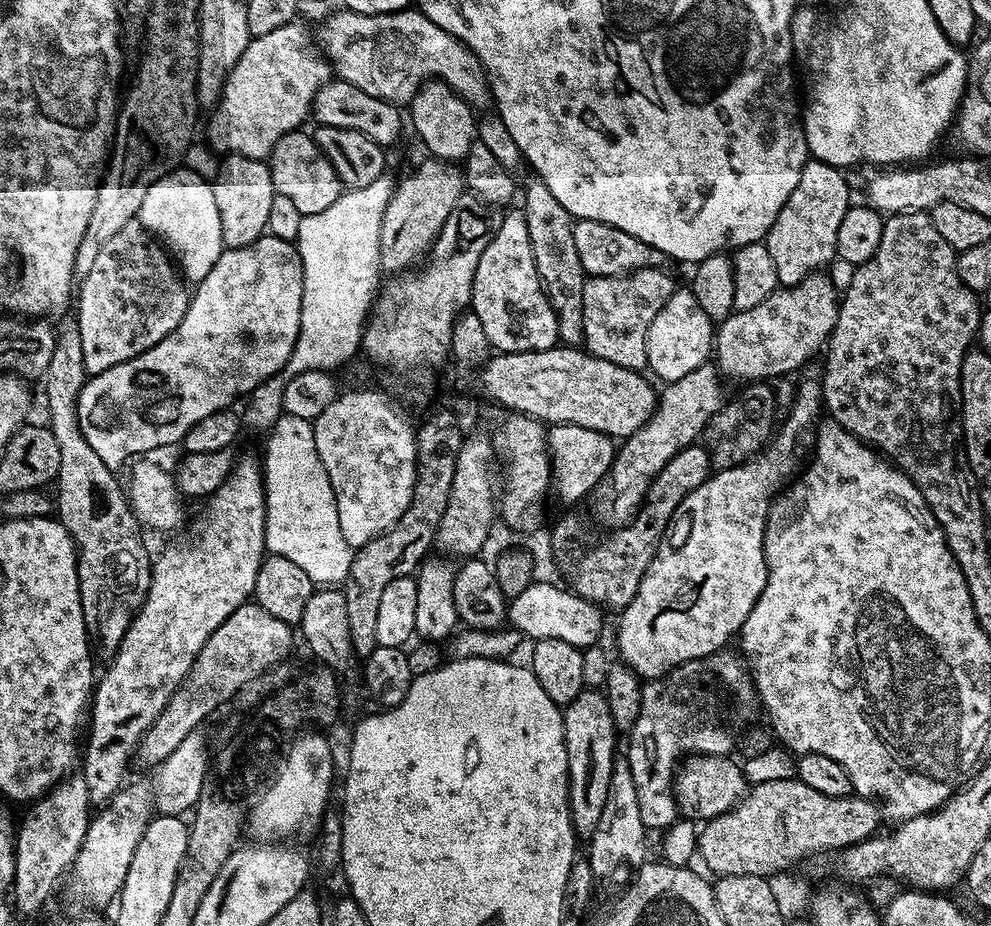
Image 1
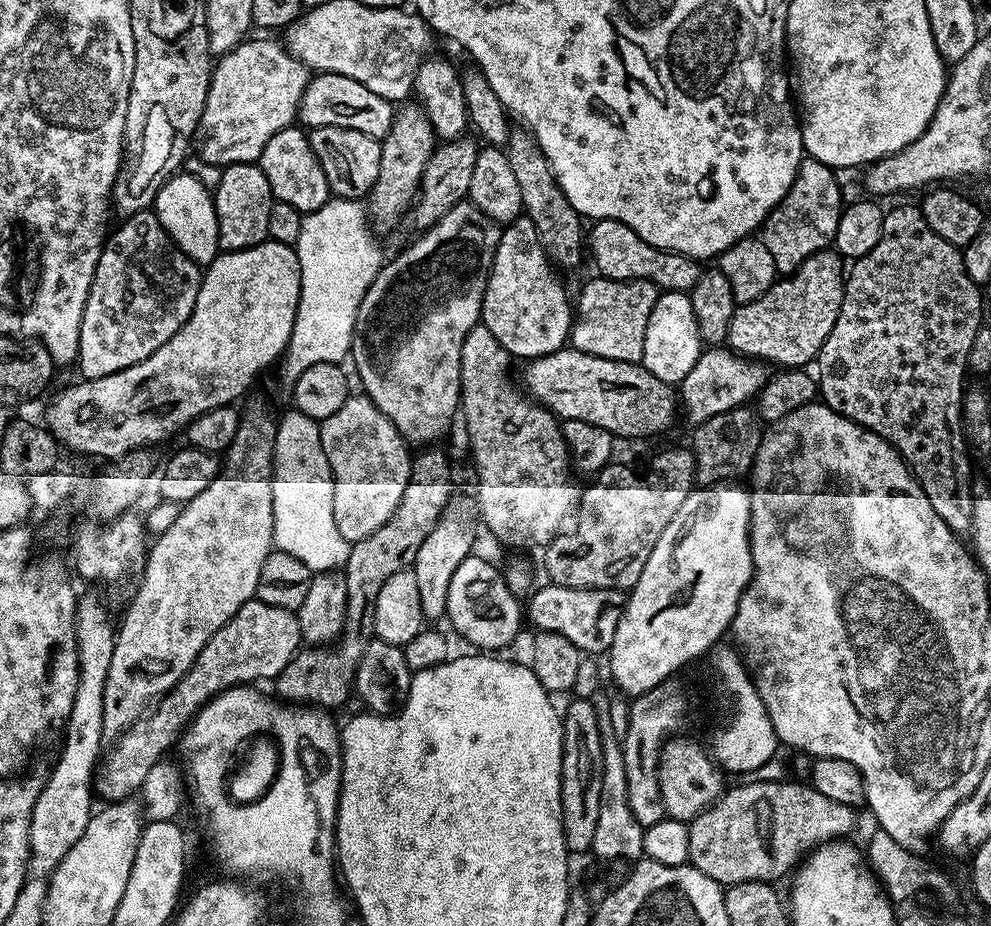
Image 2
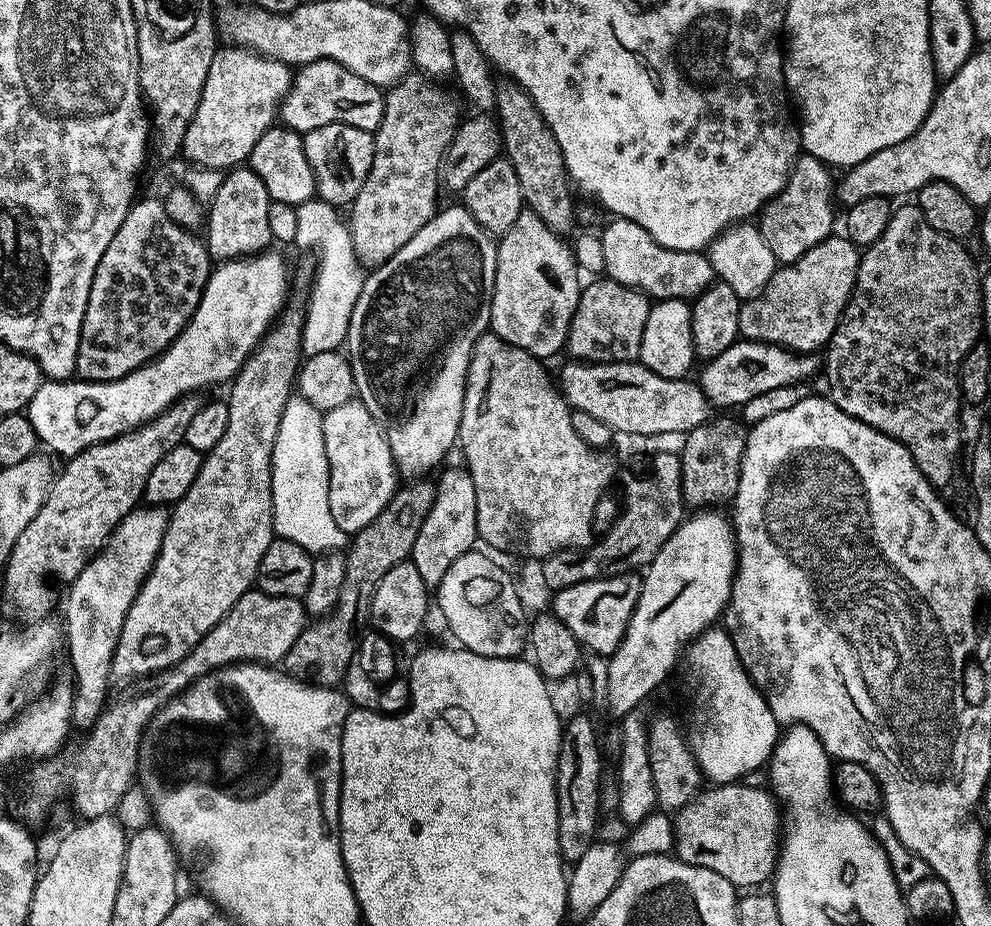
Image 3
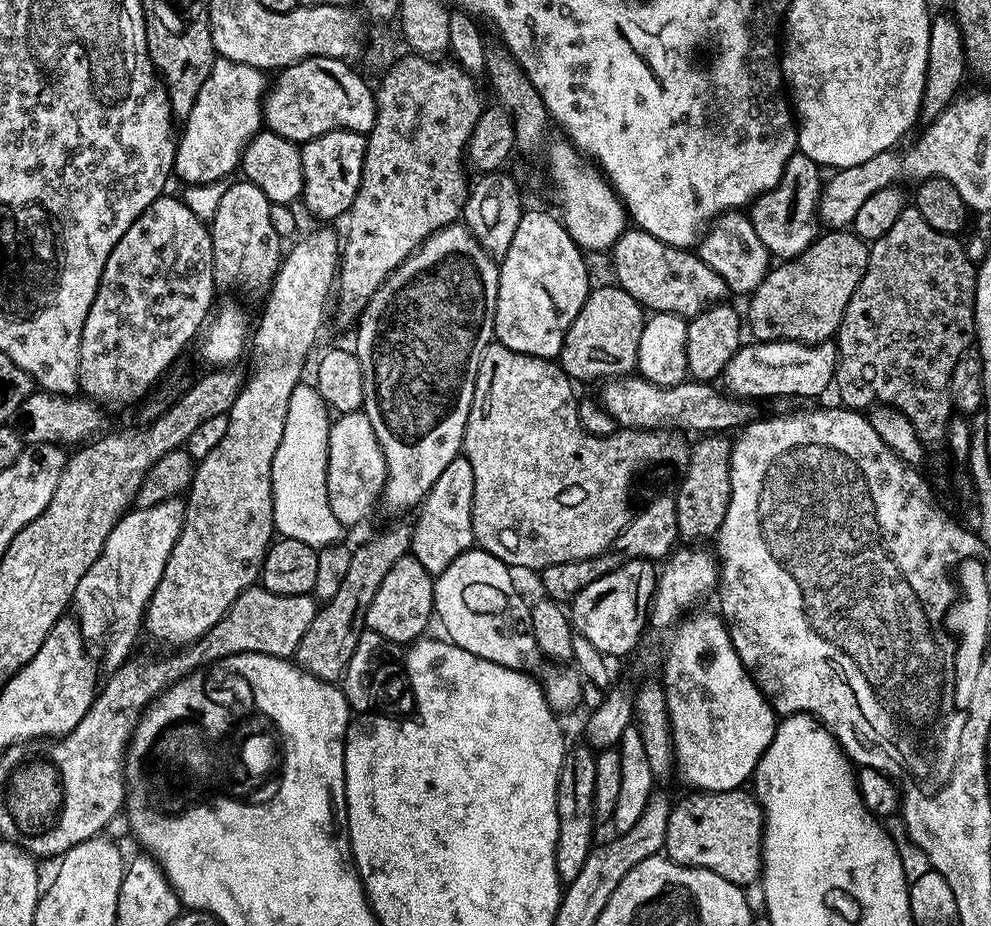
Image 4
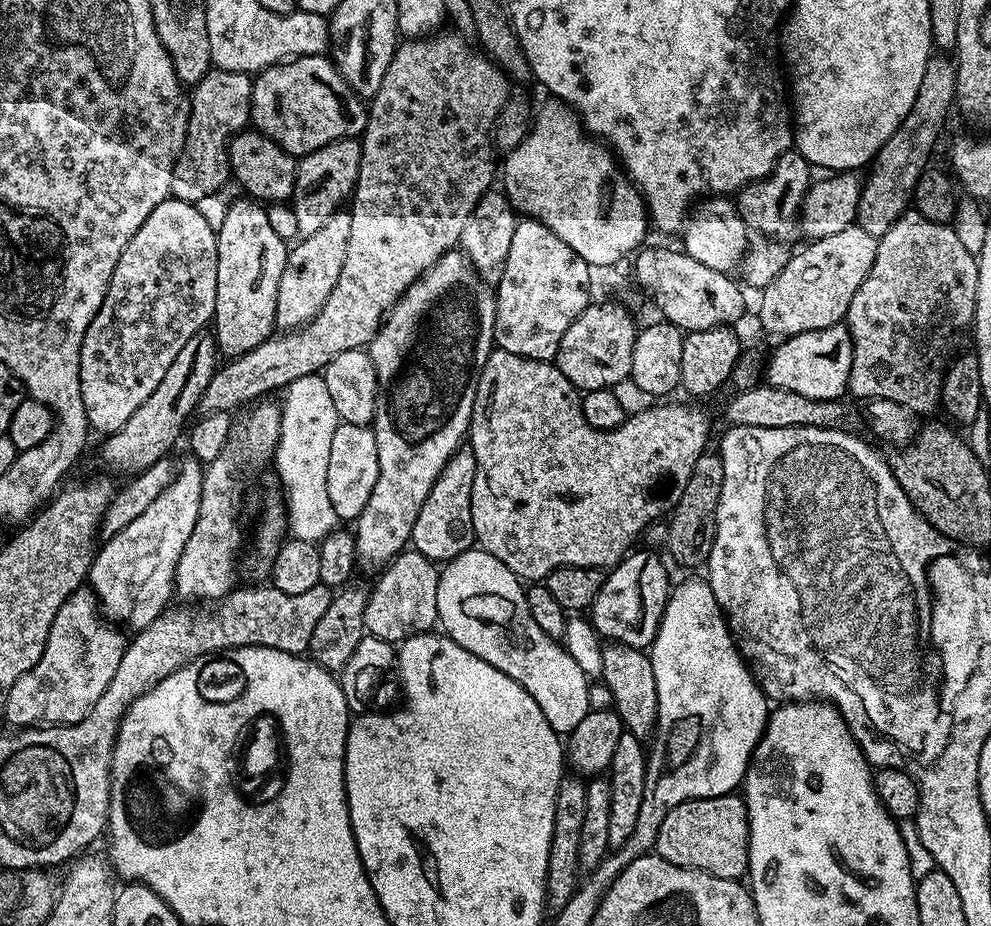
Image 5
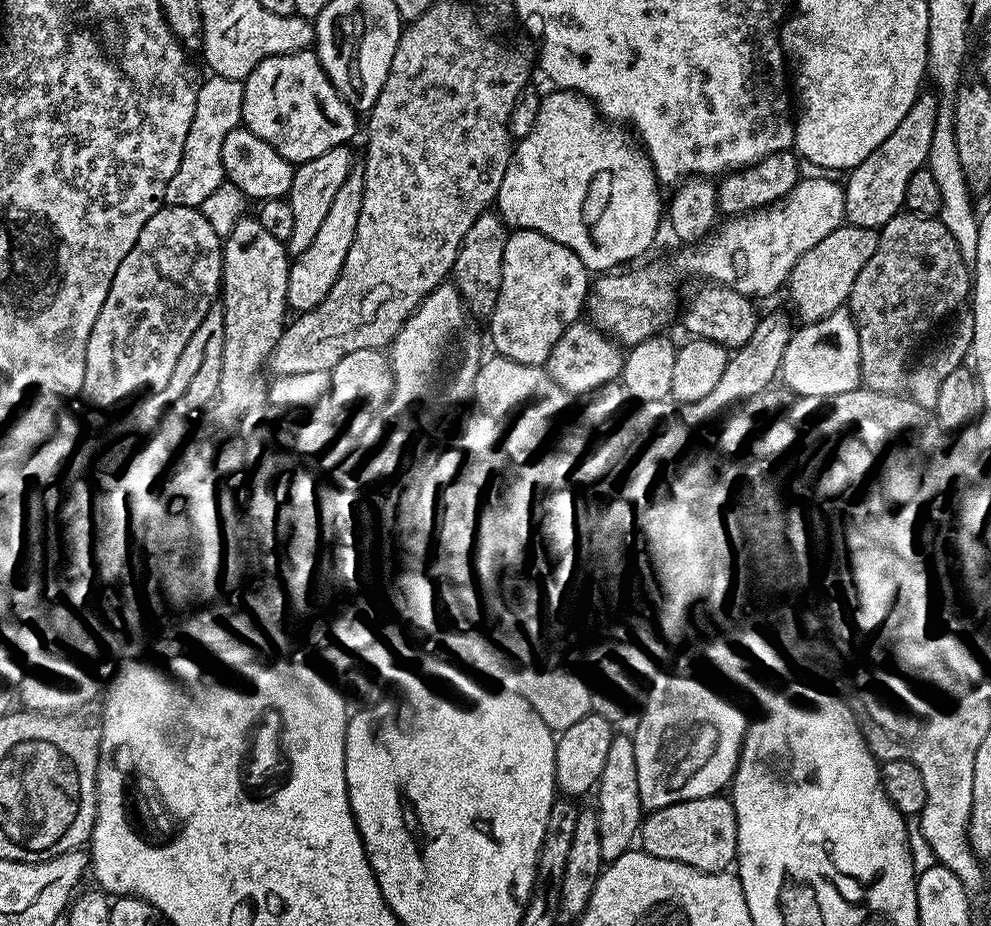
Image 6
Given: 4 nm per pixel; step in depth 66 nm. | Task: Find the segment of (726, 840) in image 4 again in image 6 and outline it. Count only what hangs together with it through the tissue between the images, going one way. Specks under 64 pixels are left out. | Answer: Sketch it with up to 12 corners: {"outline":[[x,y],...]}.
{"outline":[[724,794],[643,817],[652,856],[726,872],[738,850]]}

